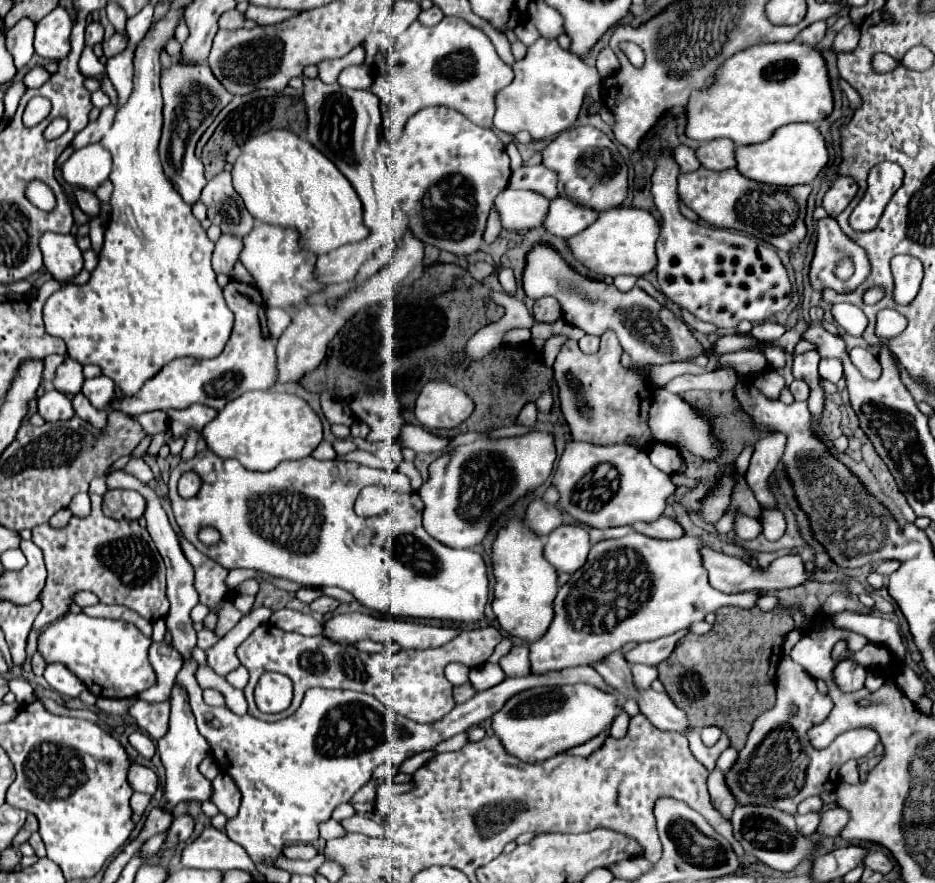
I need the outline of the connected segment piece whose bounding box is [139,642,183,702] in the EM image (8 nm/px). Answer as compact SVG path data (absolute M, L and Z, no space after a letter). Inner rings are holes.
M153 642L149 648L149 662L157 674L157 684L147 688L139 698L147 702L163 702L169 698L171 686L175 682L179 668L183 666L183 660L171 644Z

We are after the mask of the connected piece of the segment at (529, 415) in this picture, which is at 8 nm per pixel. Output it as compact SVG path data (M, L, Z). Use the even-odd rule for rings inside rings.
M527 404L519 412L519 416L517 416L517 424L523 424L527 428L533 428L535 426L535 420L537 420L537 408L535 408L535 404Z

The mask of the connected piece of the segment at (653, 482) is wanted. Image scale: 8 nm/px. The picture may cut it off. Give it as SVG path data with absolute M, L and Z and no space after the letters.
M567 442L553 484L561 494L557 506L591 528L613 528L657 520L667 506L667 498L675 492L671 476L655 468L647 452L627 444L593 446L587 442Z

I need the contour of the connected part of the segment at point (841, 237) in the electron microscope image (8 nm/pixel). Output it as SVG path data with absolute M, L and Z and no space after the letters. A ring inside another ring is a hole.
M827 216L823 220L817 222L817 248L815 248L815 258L811 262L811 284L815 290L823 290L829 288L833 290L833 284L837 284L838 279L833 274L835 266L843 260L843 258L851 258L855 270L853 276L848 280L863 280L869 274L869 264L867 264L867 254L863 252L863 248L859 248L855 242L851 242L839 228L837 220Z

